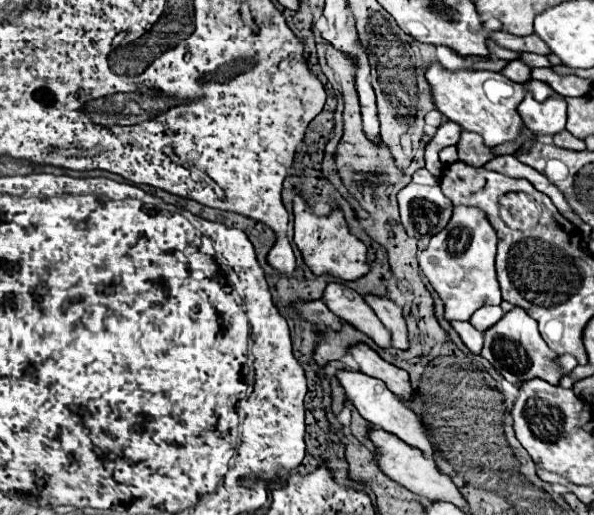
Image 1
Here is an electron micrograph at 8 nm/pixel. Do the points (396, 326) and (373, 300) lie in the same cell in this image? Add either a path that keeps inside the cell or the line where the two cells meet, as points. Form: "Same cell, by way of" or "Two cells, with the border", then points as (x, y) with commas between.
Same cell, by way of (383, 314)

